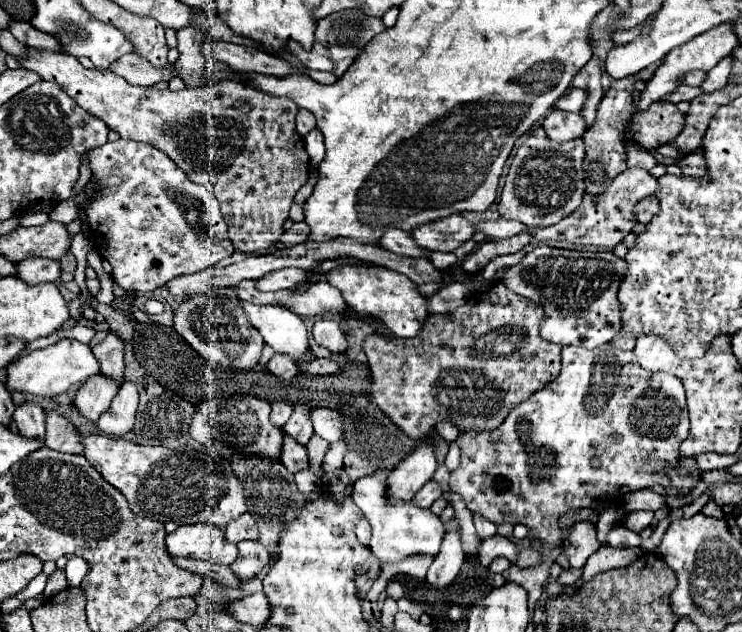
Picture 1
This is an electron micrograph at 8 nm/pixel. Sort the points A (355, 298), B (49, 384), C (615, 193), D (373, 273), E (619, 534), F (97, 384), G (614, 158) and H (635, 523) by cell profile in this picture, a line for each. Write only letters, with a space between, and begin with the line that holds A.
A D
B
C
E
F
G
H

